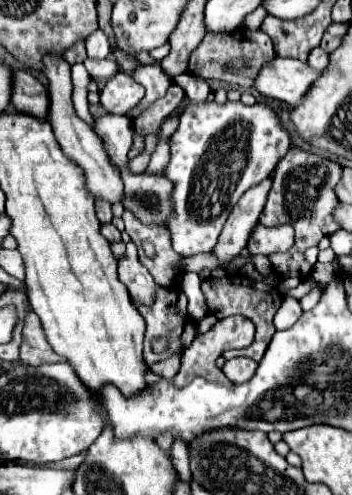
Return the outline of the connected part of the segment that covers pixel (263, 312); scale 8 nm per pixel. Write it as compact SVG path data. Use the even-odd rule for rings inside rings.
M240 272L228 274L228 276L220 278L220 280L218 278L204 280L202 282L202 292L204 292L204 298L206 298L208 312L212 312L216 318L226 318L226 316L232 316L232 314L242 314L242 316L250 318L254 322L254 326L256 326L256 338L254 338L254 342L248 348L228 350L222 356L226 360L230 360L234 356L248 356L248 358L260 362L264 352L266 352L266 348L268 348L268 344L270 344L270 340L272 340L272 336L274 336L274 332L276 332L276 328L272 324L272 318L274 318L276 310L280 308L280 302L282 302L280 294L274 288L264 286L262 282L248 280L248 276L244 276Z

